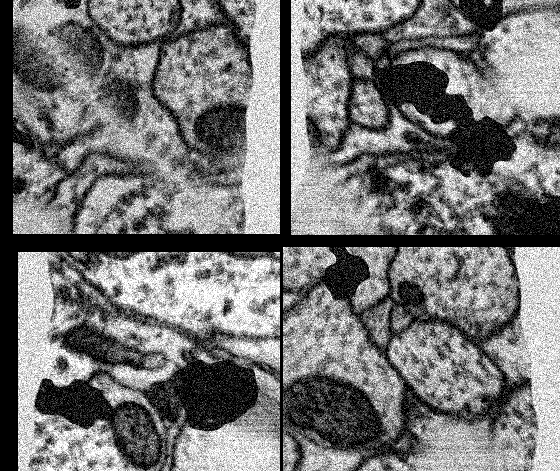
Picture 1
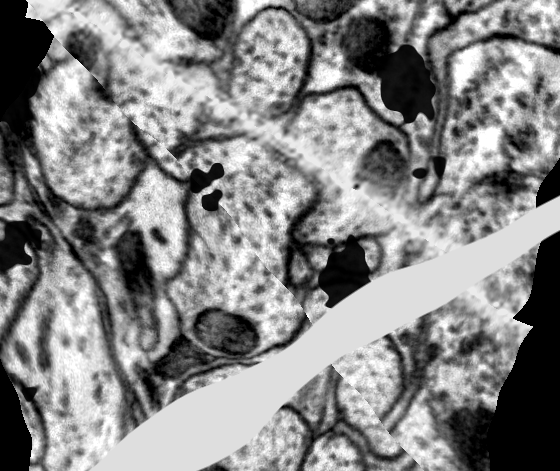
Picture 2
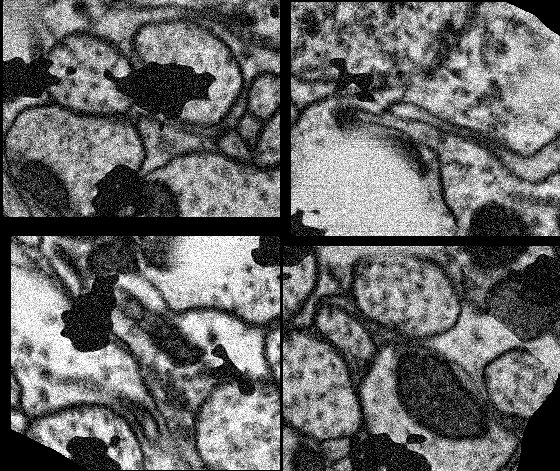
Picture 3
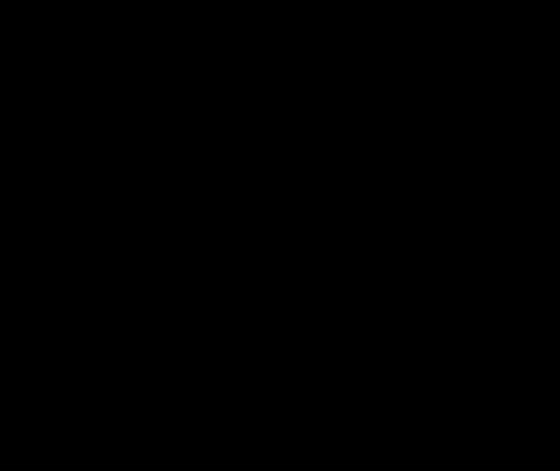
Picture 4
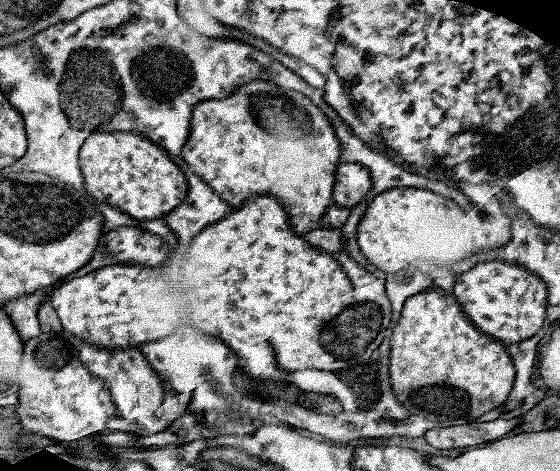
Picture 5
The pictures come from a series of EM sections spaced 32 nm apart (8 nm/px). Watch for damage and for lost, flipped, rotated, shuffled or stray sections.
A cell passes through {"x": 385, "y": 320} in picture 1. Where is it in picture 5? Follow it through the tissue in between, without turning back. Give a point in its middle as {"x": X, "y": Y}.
{"x": 22, "y": 311}

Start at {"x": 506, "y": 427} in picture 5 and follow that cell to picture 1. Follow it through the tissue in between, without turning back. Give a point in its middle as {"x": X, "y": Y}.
{"x": 262, "y": 381}

